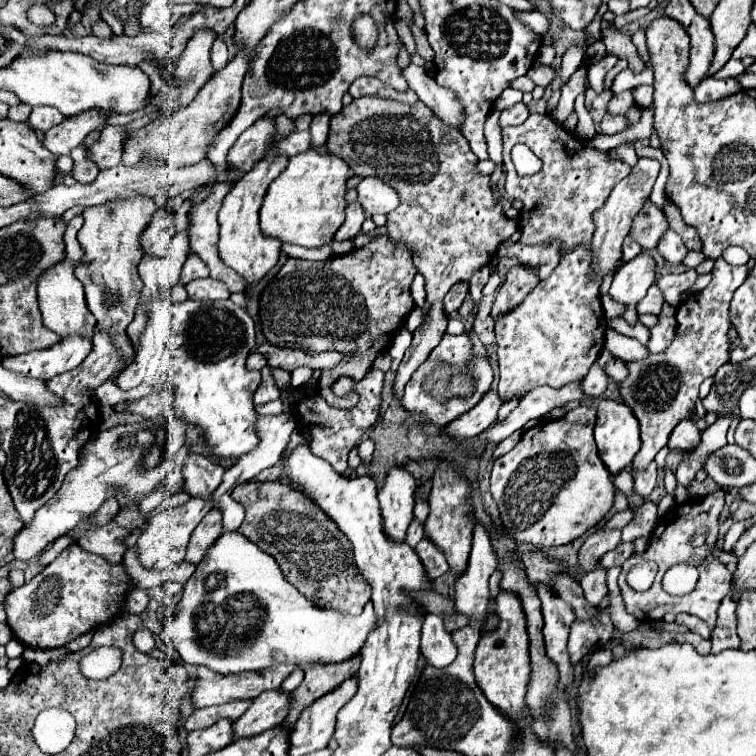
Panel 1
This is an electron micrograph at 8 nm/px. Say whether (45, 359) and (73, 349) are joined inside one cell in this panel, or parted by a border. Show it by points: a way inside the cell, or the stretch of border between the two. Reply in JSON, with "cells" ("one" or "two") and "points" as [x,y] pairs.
{"cells":"one","points":[[58,356]]}

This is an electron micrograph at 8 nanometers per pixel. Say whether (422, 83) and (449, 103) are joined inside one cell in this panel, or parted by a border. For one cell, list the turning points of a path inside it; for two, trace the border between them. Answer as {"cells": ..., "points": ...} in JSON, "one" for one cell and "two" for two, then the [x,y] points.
{"cells":"one","points":[[435,90]]}

